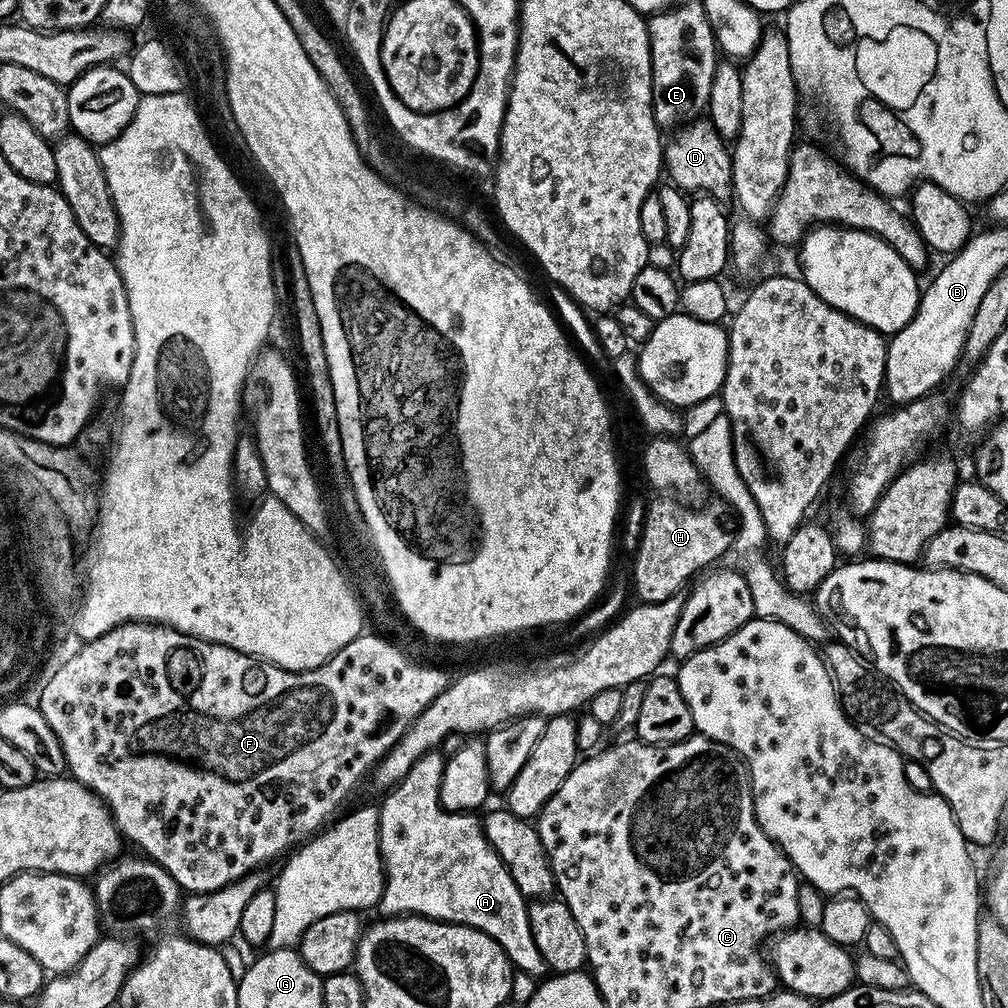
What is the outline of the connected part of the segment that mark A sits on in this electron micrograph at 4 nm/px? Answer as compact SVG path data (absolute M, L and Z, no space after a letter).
M439 751L428 752L391 788L387 789L380 810L380 858L384 862L384 894L378 905L385 917L425 916L428 920L444 920L447 924L465 924L485 932L508 955L516 972L543 977L549 971L548 963L538 954L528 921L526 897L518 890L508 868L498 858L484 833L483 823L466 812L448 812L440 801L442 770L445 757Z

